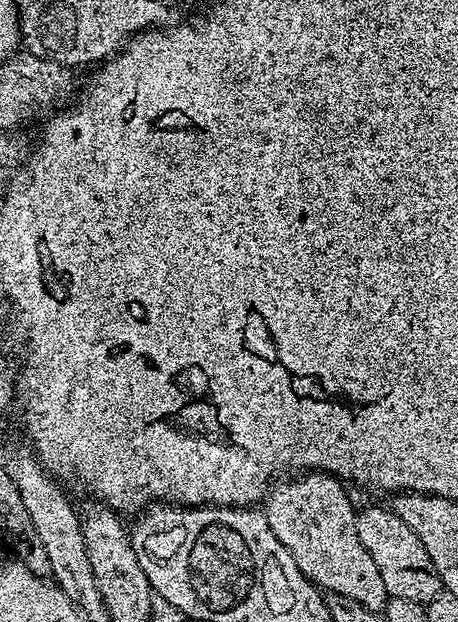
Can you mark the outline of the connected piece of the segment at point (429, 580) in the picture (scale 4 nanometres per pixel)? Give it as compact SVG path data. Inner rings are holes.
M376 505L370 506L369 509L361 508L356 515L356 526L358 539L362 539L362 547L370 551L370 559L374 559L374 564L378 566L378 575L382 575L382 583L386 583L389 597L410 599L413 603L425 606L430 599L434 599L442 592L438 571L434 571L434 563L430 563L430 555L426 555L422 539L418 539L418 535L414 535L414 531L406 527L406 523L402 523L402 519L398 519L398 515L393 513L391 508L379 509Z

